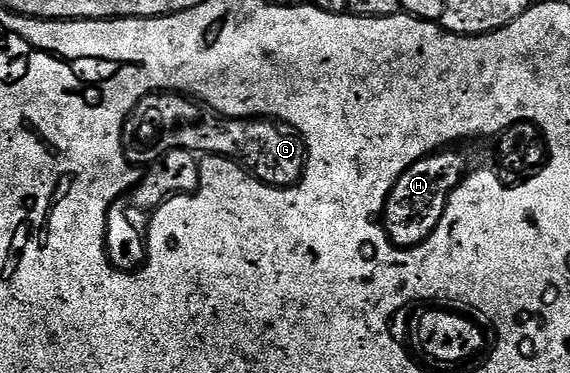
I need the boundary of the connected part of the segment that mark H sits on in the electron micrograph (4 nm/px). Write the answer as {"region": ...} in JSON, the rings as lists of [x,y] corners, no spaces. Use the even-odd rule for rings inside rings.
{"region":[[[518,116],[518,120],[502,124],[502,128],[494,128],[494,132],[453,136],[422,152],[418,160],[410,160],[410,164],[394,176],[394,184],[386,188],[382,219],[391,237],[407,236],[410,239],[407,241],[421,242],[438,236],[440,226],[436,221],[446,220],[450,200],[454,200],[455,194],[470,184],[474,176],[494,176],[506,192],[515,192],[517,188],[526,188],[526,184],[534,184],[550,164],[554,164],[554,144],[550,144],[544,125],[530,120],[530,116]],[[426,219],[430,219],[430,224],[422,224]]]}

